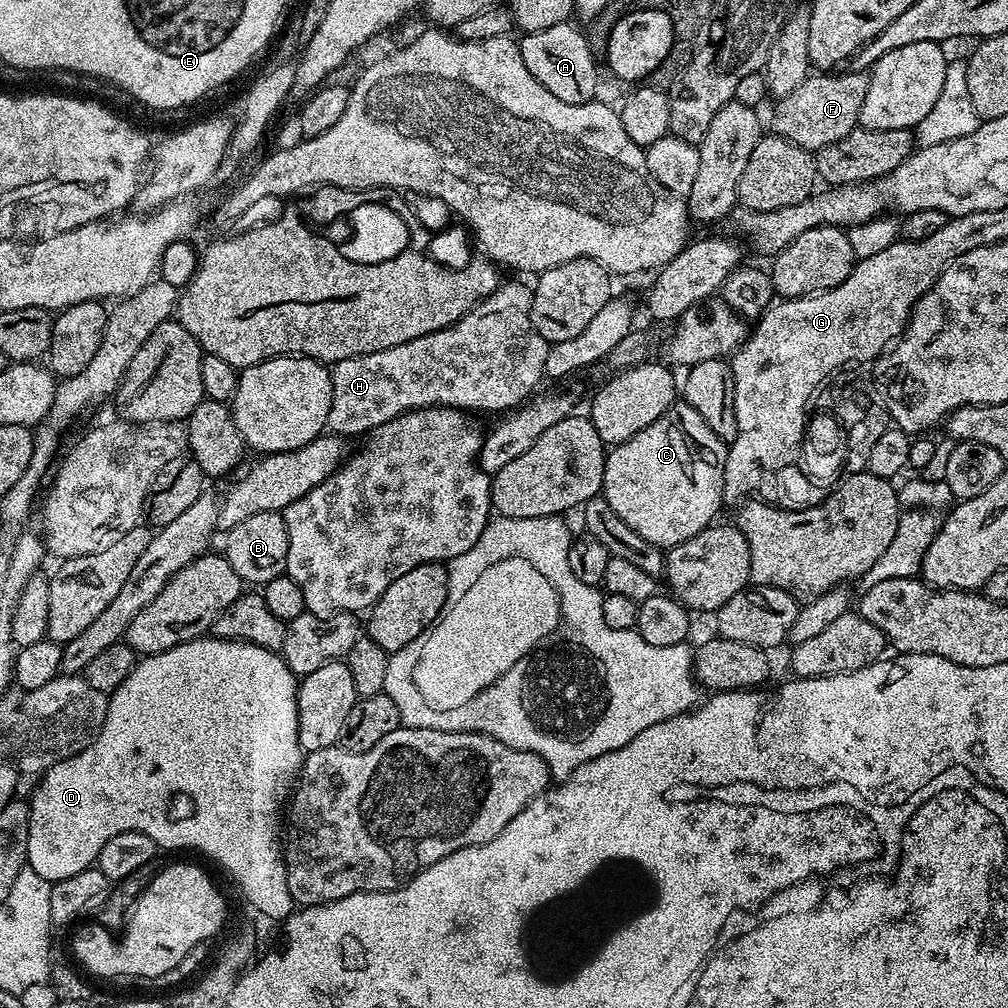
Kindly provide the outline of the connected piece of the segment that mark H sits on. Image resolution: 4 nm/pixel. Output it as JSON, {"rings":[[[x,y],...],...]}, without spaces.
{"rings":[[[501,283],[449,328],[402,342],[402,346],[335,361],[330,368],[332,401],[327,431],[341,438],[363,437],[413,408],[477,408],[498,414],[515,410],[545,379],[549,347],[532,324],[529,285]]]}

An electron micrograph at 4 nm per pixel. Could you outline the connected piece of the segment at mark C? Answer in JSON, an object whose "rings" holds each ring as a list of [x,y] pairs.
{"rings":[[[673,404],[662,418],[650,422],[646,430],[638,430],[634,438],[615,445],[604,457],[604,486],[602,495],[610,502],[610,510],[637,532],[646,542],[657,544],[661,550],[673,548],[676,544],[694,538],[706,530],[717,519],[720,503],[725,503],[724,463],[728,457],[728,448],[723,440],[702,422],[702,414],[689,404]]]}

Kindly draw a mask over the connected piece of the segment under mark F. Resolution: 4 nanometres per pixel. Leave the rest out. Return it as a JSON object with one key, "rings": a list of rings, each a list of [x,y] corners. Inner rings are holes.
{"rings":[[[844,71],[839,74],[809,74],[802,86],[779,97],[772,112],[775,135],[815,154],[822,146],[830,146],[830,142],[838,142],[838,138],[846,138],[846,134],[853,132],[860,123],[862,102],[866,102],[868,72]]]}

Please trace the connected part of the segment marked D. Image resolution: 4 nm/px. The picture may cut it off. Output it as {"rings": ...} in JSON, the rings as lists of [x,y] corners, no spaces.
{"rings":[[[205,634],[197,636],[194,640],[187,640],[178,646],[174,646],[170,650],[162,650],[153,656],[145,656],[137,659],[135,666],[128,672],[126,679],[115,688],[108,696],[108,709],[104,715],[104,724],[100,731],[96,733],[94,739],[89,743],[87,748],[77,752],[75,756],[68,756],[64,760],[59,760],[54,766],[50,766],[47,772],[39,777],[40,785],[33,790],[30,795],[30,803],[28,809],[30,810],[30,830],[28,831],[28,863],[27,867],[34,870],[34,874],[42,874],[42,878],[46,878],[49,882],[55,882],[62,878],[70,878],[74,874],[82,874],[82,870],[93,867],[98,858],[98,854],[102,850],[102,846],[106,846],[106,842],[110,842],[110,838],[114,838],[114,834],[126,834],[127,832],[137,832],[138,834],[146,834],[146,838],[150,838],[156,843],[157,849],[164,850],[164,848],[193,848],[196,852],[201,852],[204,856],[209,856],[216,864],[221,864],[226,871],[232,875],[234,883],[240,887],[242,895],[248,899],[248,904],[252,908],[257,908],[262,915],[268,920],[277,920],[283,922],[292,915],[294,905],[292,902],[292,895],[290,894],[290,886],[288,885],[288,875],[286,874],[286,866],[284,865],[284,857],[281,849],[278,847],[278,841],[282,836],[282,812],[280,816],[280,807],[285,807],[286,801],[289,799],[290,793],[293,791],[294,785],[300,775],[300,766],[304,762],[305,751],[301,748],[298,742],[298,706],[296,705],[296,690],[298,687],[298,678],[289,670],[284,661],[283,655],[280,652],[271,652],[262,646],[254,646],[245,640],[223,640],[221,636],[213,636]]]}

